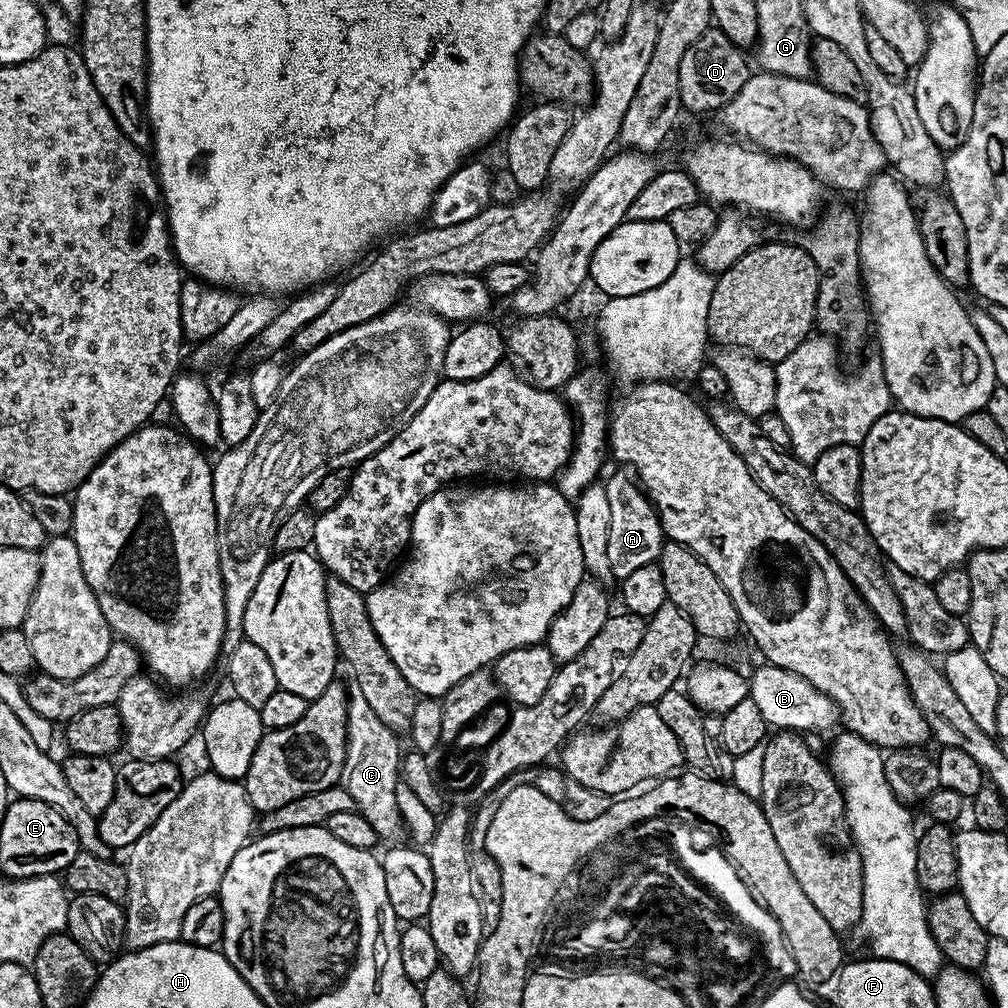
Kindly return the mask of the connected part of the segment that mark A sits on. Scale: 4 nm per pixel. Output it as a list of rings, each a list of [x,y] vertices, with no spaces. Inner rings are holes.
[[[616,472],[604,484],[607,501],[610,502],[611,519],[606,554],[610,558],[610,570],[617,581],[625,580],[634,570],[659,561],[660,551],[666,541],[656,505],[649,500],[644,489],[631,475]]]

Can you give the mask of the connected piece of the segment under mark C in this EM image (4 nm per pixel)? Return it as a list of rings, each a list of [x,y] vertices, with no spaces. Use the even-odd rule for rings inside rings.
[[[355,686],[348,688],[348,745],[344,759],[342,786],[354,798],[356,808],[374,826],[377,837],[392,836],[401,831],[402,821],[396,805],[396,785],[401,775],[402,751],[397,733],[389,730],[370,710],[370,702],[362,698],[362,690]]]

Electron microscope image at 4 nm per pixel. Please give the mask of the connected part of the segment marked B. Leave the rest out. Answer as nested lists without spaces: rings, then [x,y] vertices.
[[[767,662],[761,665],[748,680],[748,695],[773,729],[797,734],[825,734],[838,724],[838,709],[830,697],[790,670],[782,670]]]

